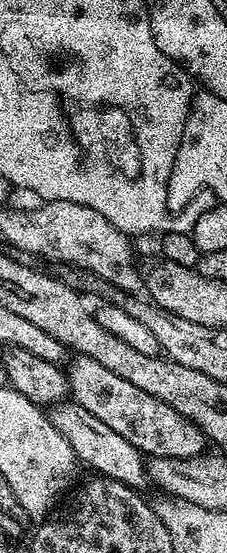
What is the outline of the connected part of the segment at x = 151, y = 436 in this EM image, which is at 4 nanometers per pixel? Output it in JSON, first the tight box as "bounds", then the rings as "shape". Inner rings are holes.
{"bounds":[65,354,204,459],"shape":[[[76,354],[71,368],[65,371],[69,395],[80,407],[85,408],[93,417],[105,421],[113,433],[121,433],[137,450],[149,457],[172,459],[191,459],[194,455],[204,454],[203,434],[181,413],[169,409],[169,405],[157,402],[149,393],[137,389],[137,385],[117,377],[117,373],[105,369],[105,365],[93,361],[93,357]]]}

